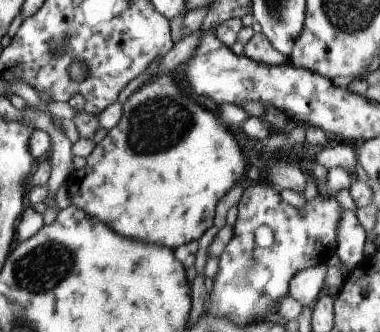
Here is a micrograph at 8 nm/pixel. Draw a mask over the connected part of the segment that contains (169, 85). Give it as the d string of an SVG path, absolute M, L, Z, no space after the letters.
M163 73L145 81L138 89L135 89L121 105L122 117L112 126L102 140L94 144L93 150L88 154L85 165L73 173L66 180L71 204L81 209L90 217L97 218L107 225L113 232L125 236L125 238L137 238L151 245L167 246L177 248L181 244L197 240L211 225L214 219L214 210L217 201L243 176L246 175L247 165L243 160L243 154L239 144L235 140L235 134L231 133L224 124L220 123L216 112L210 112L205 107L195 103L191 96L183 94L181 88L175 83L171 73Z

